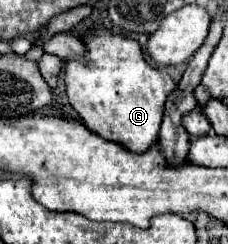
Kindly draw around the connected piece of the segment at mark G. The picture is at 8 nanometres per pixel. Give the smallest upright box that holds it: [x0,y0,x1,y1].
[65,26,175,152]

